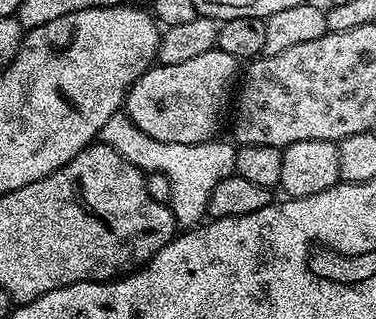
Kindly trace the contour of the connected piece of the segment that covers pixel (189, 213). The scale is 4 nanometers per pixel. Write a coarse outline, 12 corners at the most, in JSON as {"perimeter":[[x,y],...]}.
{"perimeter":[[126,112],[98,141],[138,170],[169,176],[176,223],[204,221],[236,147],[153,140]]}

